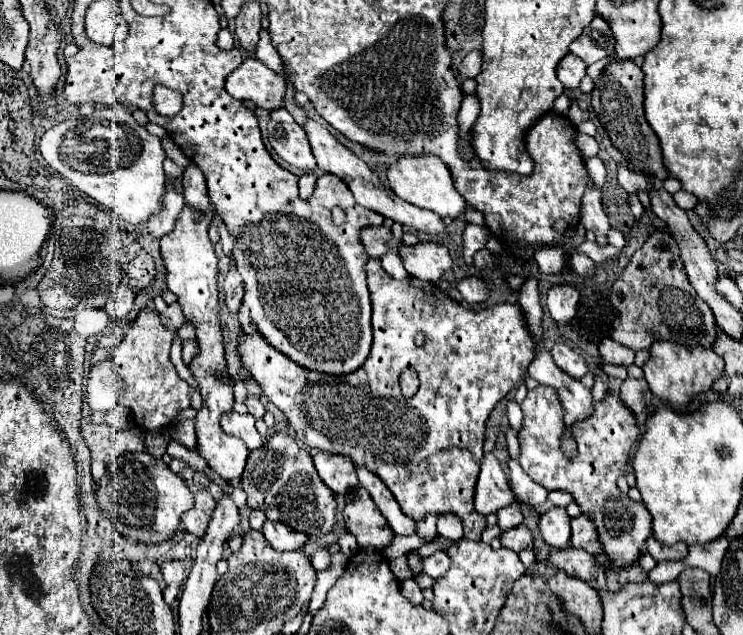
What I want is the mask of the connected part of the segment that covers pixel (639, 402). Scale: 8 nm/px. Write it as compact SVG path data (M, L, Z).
M626 377L620 387L620 399L636 413L640 415L652 401L652 391L648 389L648 383L644 379L632 379Z

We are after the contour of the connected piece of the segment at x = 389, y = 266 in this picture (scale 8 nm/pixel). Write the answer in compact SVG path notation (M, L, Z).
M390 249L388 253L384 253L380 261L382 261L382 267L388 271L390 277L394 277L394 279L406 279L406 277L410 277L410 273L406 271L404 261L402 261L398 249Z

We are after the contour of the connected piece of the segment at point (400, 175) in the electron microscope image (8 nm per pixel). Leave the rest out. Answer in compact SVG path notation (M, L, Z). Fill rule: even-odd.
M420 155L420 157L402 157L398 159L390 169L388 169L388 183L390 189L404 201L422 207L422 209L430 209L434 213L438 213L440 217L452 217L456 219L464 207L466 207L466 199L456 191L450 171L448 167L432 155Z

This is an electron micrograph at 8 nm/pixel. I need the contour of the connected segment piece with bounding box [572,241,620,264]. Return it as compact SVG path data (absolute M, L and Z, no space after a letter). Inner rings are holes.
M585 241L572 250L575 249L577 251L586 253L594 262L599 264L602 264L607 259L618 256L620 254L620 249L612 245L608 245L606 247L599 247L595 242L591 241Z

